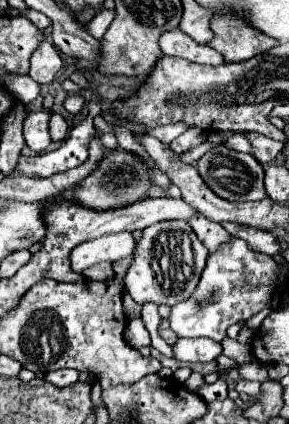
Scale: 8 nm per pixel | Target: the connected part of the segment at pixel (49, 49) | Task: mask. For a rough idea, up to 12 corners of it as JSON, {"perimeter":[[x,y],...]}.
{"perimeter":[[42,41],[30,58],[30,77],[48,85],[62,67],[59,51]]}

